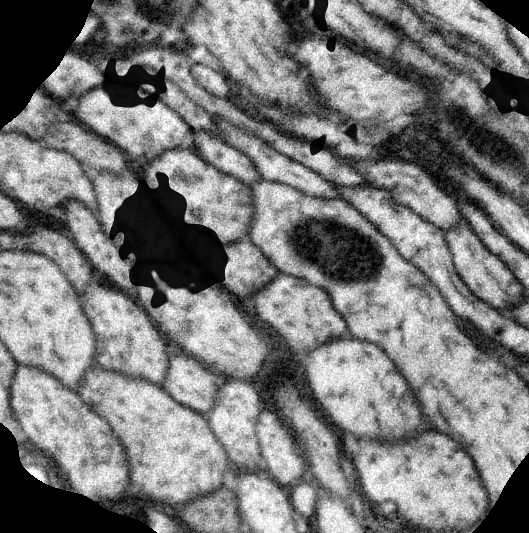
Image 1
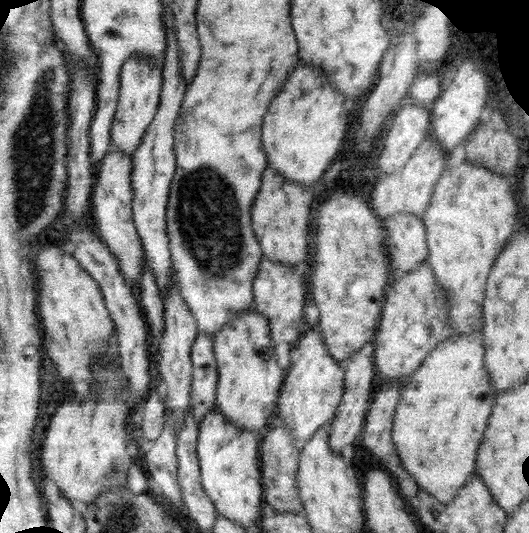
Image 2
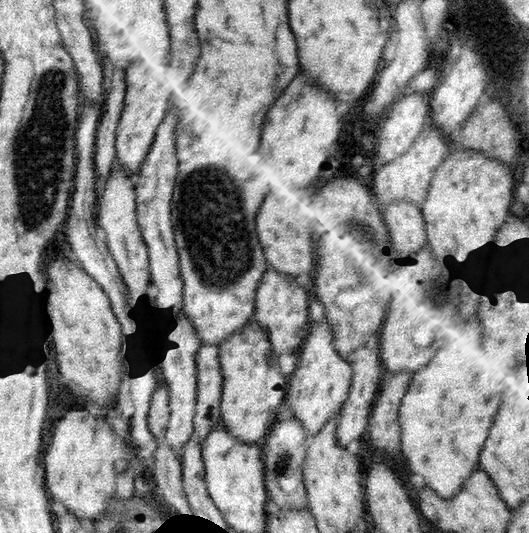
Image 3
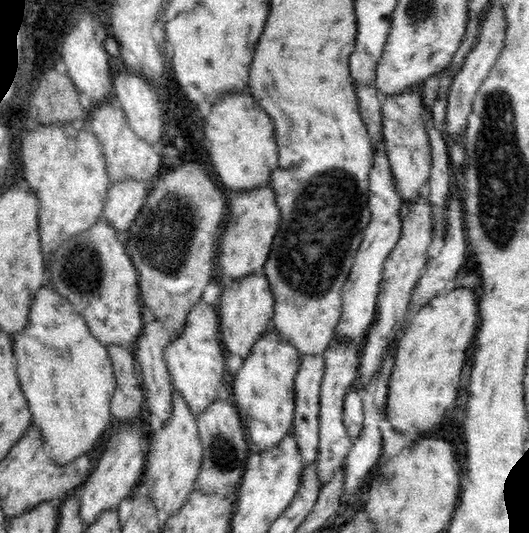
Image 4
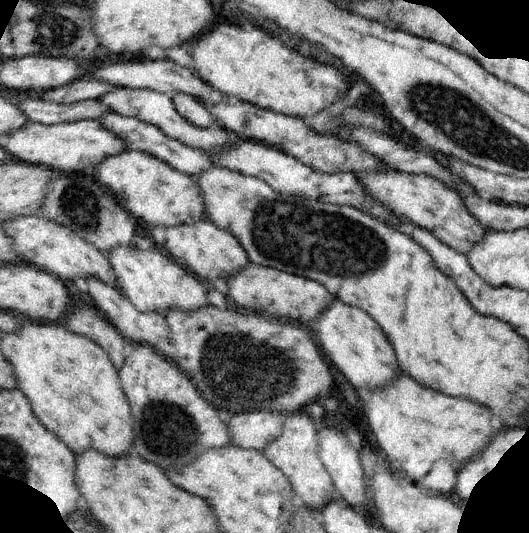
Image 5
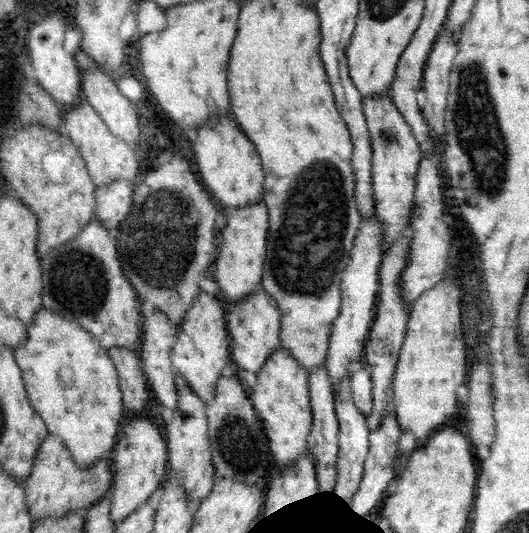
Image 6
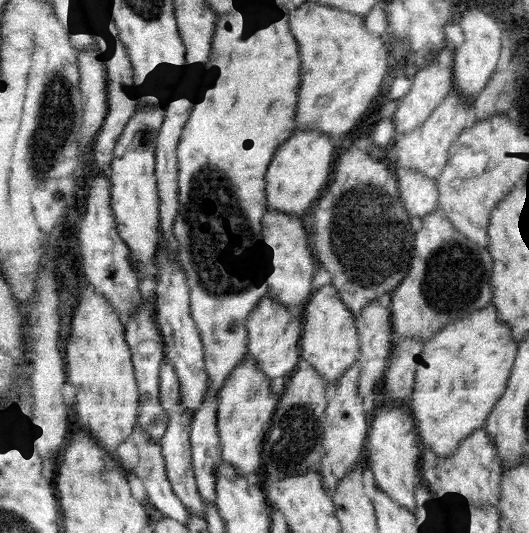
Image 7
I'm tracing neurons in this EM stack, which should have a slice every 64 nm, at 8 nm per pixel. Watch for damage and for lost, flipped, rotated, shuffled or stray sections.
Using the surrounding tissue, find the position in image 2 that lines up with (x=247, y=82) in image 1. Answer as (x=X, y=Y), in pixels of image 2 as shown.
(x=128, y=392)

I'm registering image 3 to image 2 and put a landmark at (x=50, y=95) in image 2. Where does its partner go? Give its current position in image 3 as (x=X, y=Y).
(x=53, y=98)

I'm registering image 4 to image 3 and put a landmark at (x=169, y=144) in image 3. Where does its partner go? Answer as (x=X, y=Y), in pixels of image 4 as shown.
(x=377, y=154)

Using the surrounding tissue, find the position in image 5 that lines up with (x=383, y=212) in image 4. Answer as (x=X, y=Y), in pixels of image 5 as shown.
(x=367, y=199)

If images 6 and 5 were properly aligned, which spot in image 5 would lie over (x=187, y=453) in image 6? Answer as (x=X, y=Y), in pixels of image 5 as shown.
(x=59, y=257)

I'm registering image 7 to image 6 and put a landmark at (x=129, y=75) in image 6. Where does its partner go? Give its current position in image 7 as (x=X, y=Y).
(x=399, y=75)

